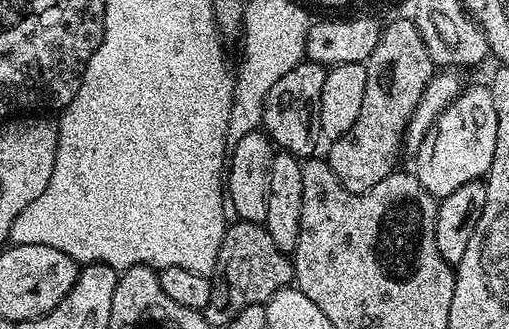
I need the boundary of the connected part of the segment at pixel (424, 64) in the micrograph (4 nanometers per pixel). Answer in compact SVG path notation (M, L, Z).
M414 19L391 20L382 25L377 46L366 60L367 81L365 98L361 102L361 111L357 113L357 122L350 130L345 130L341 138L330 141L331 148L325 153L325 159L335 177L350 192L371 192L381 178L396 171L395 164L403 152L403 131L407 129L413 110L425 92L425 86L435 75L437 69L421 42Z

